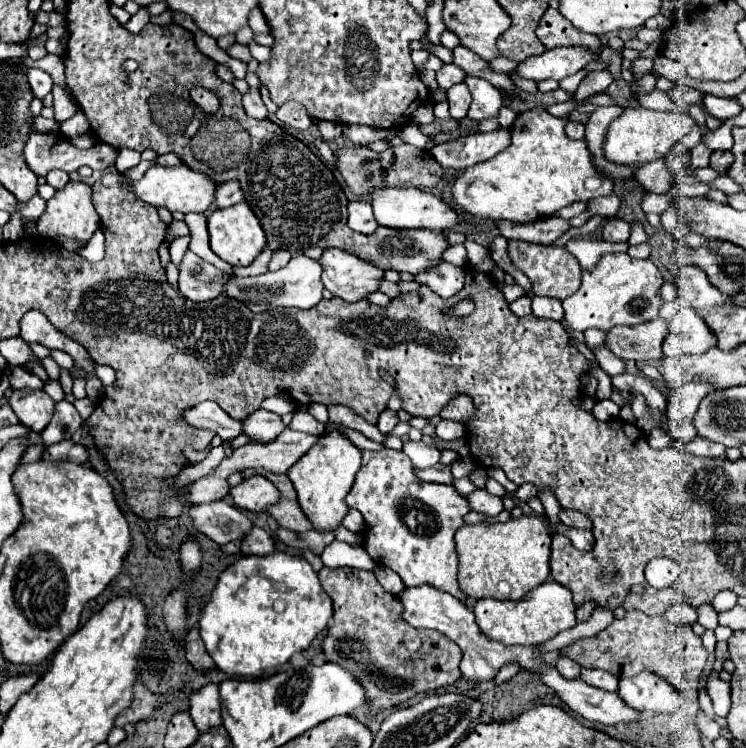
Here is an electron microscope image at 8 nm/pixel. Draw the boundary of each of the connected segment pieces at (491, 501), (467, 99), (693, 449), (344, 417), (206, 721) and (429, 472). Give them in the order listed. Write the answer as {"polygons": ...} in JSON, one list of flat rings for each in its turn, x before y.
{"polygons":[[[485,488,475,490,475,492,471,492,471,494,465,496,465,498,467,498,467,502,471,504,471,510,473,510,473,512,479,512,479,514,485,514,485,516,497,516,497,514,503,510,501,498,487,494]],[[457,84,453,86,449,92,447,92,447,102,449,102,449,112,451,112,451,118,455,120,461,120,467,116,467,110,469,110,469,104,471,104,471,94,467,90,467,84]],[[695,436,695,440,691,440,691,442,673,440,671,448,677,448,677,450,693,454,693,456,723,456,725,454,725,446,723,444,715,444,711,440,703,440,701,436]],[[329,406,329,418,337,424,343,424,347,428,353,428,353,430,361,432,363,436,367,436,373,442,383,442,385,440,385,436,381,436,381,432,377,432,377,426,359,418,359,414,355,414,347,406]],[[205,684,189,698,189,714,199,732,221,726,221,704,217,684]],[[437,464,435,468,427,468,427,470,417,468,415,476,419,476,419,480,423,482,437,482,437,484,451,484,453,480,451,466,443,466,443,464]]]}

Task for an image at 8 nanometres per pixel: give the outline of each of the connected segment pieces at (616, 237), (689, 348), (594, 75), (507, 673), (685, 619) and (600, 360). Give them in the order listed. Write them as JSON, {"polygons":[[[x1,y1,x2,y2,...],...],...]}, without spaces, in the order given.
{"polygons":[[[607,218,601,232,603,232,603,240,607,242,627,242,629,240,629,224,619,218]],[[693,308,679,310,669,322,669,332,663,340,663,354,679,358,685,354,703,354,717,344,709,326,695,314]],[[605,70,605,72,591,72,591,74,587,74,587,76,581,80,581,84,579,84,573,100,575,100,575,102,581,102,581,100,585,100,585,98,589,98,589,96,593,96,593,94,605,92,611,82,613,82,611,72,607,72,607,70]],[[517,661,508,663,500,669,497,676,494,678,494,681,497,685,502,684,511,679,519,670,520,667]],[[677,604,677,606,671,606,667,610,667,618,673,622,673,624,695,624,697,622,697,610,689,604]],[[605,344,597,346,597,348,591,348,591,352,595,354,595,360,597,364,609,374,609,376,615,376,615,374,623,374,625,372,625,364,621,358,615,358,613,352,609,352,609,348]]]}

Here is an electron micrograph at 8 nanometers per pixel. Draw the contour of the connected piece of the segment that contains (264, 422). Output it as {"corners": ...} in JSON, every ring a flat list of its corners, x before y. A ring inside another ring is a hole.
{"corners":[[257,410,243,420,243,432,251,434,253,438,257,438,261,442,275,440,275,436,279,436,279,432,283,432,283,428,285,428,285,424,281,422,281,416,267,412,267,410]]}

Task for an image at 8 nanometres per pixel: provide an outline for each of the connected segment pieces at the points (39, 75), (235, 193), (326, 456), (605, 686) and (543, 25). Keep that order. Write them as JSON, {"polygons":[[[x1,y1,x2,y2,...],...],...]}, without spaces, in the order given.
{"polygons":[[[27,68,25,74,27,74,27,80,31,84,31,90,33,90,33,94,37,98,45,98,49,94,49,90,53,88,53,80,51,80,51,76,45,70]],[[229,180,227,184,219,184,217,194,215,194,215,206,217,208,227,208,227,206,239,204,243,200,245,200,245,196,243,196,243,190,239,188,237,180]],[[333,430,321,434,319,444,315,444,311,452,307,452,287,470,287,476,291,478,297,492,297,502,301,510,307,512,313,530,331,532,341,524,341,520,349,512,345,504,345,496,353,486,359,466,361,466,361,450,355,448,341,432]],[[583,668,583,680,589,686,595,686,595,688,601,688,601,690,607,690,607,692,617,692,617,682,619,680,613,674,609,674,609,672]],[[547,8,535,32,541,44,545,44,545,48,557,46,585,46,591,50,601,48,601,40,595,34,579,32,577,28,573,28,571,22,563,20,563,16,555,8]]]}

